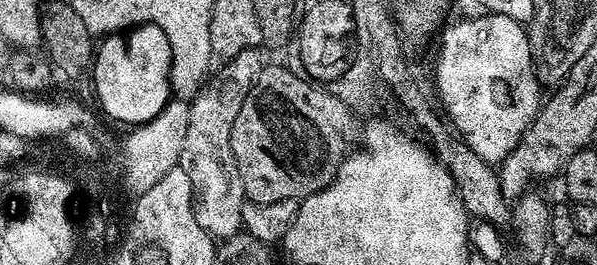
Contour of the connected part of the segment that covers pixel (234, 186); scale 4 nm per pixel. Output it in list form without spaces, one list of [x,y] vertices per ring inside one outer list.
[[[249,48],[236,54],[208,77],[207,83],[189,104],[187,138],[183,141],[179,166],[191,182],[195,222],[221,242],[242,231],[241,211],[246,198],[239,166],[235,166],[235,154],[231,154],[231,126],[235,126],[235,117],[261,73],[263,61],[259,53],[257,48]]]

